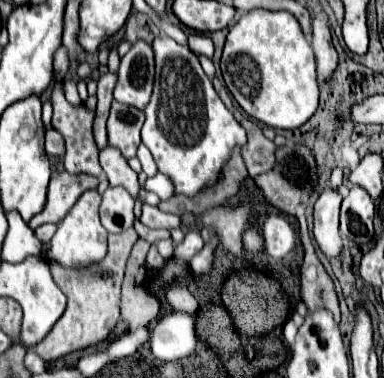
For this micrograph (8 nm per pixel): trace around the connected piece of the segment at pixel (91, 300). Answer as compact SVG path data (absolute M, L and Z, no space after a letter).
M129 228L121 234L109 234L107 256L100 263L90 265L88 268L80 270L71 268L69 270L69 268L59 268L53 260L49 262L55 284L67 296L67 310L55 322L51 332L39 344L35 344L27 350L33 350L43 360L51 362L69 352L75 352L75 350L81 350L87 346L95 346L109 336L109 332L113 330L113 326L119 320L119 296L121 296L123 270L125 270L125 262L129 258L129 252L131 252L131 246L135 244L135 240L137 240L137 232L133 228Z

